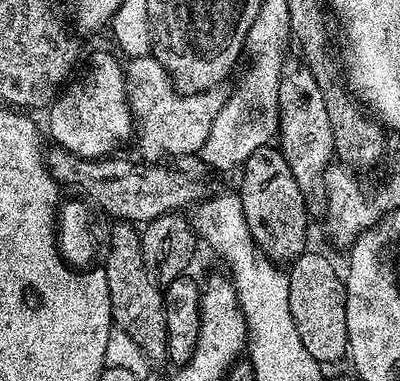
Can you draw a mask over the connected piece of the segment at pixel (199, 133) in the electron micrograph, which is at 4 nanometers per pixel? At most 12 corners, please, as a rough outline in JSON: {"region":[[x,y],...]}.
{"region":[[151,56],[124,66],[148,160],[199,155],[227,89],[181,94]]}

